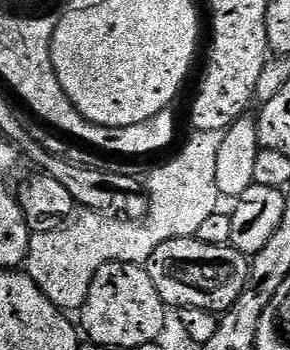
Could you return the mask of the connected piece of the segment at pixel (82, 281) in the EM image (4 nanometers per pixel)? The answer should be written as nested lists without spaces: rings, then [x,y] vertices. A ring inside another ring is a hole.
[[[195,131],[192,134],[187,146],[172,161],[165,162],[152,175],[151,182],[146,182],[149,200],[143,220],[129,221],[108,217],[105,213],[83,211],[61,229],[32,236],[25,272],[57,308],[82,310],[101,267],[114,261],[143,265],[163,241],[195,237],[201,231],[201,223],[217,212],[221,202],[217,187],[217,150],[221,148],[223,133]]]

